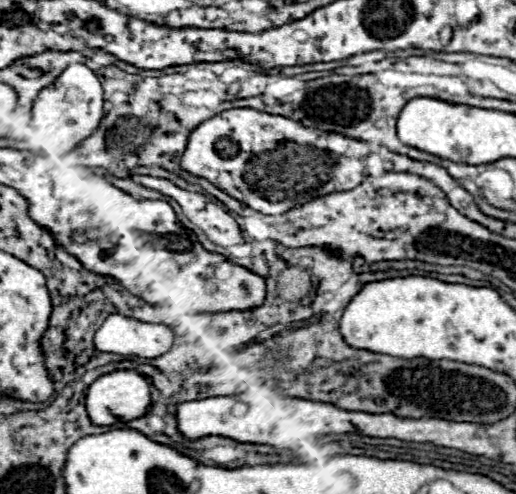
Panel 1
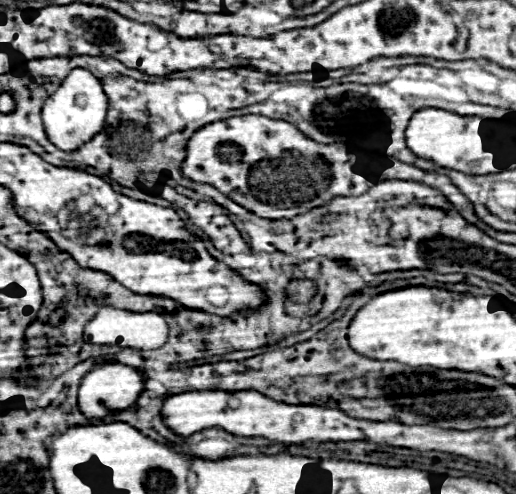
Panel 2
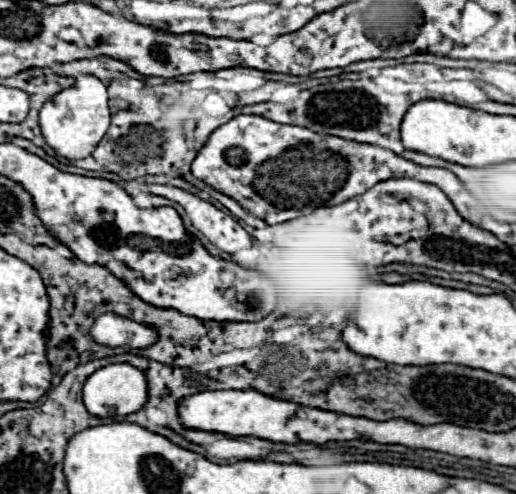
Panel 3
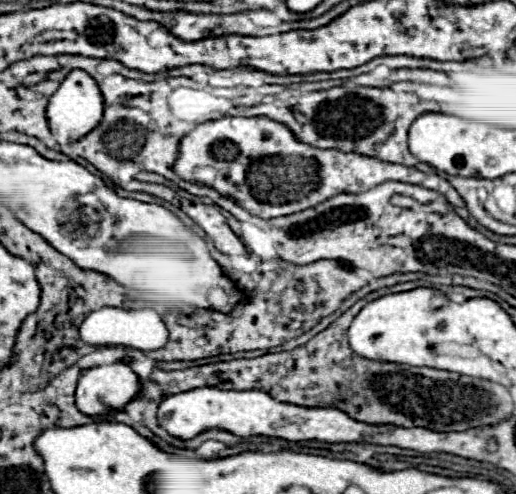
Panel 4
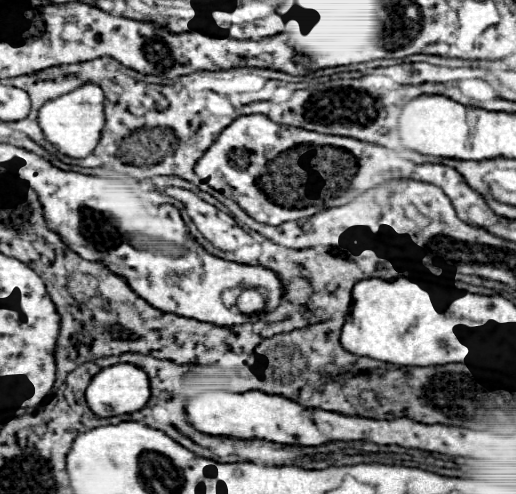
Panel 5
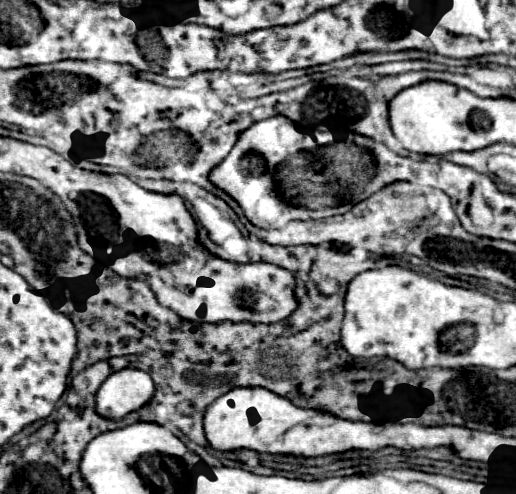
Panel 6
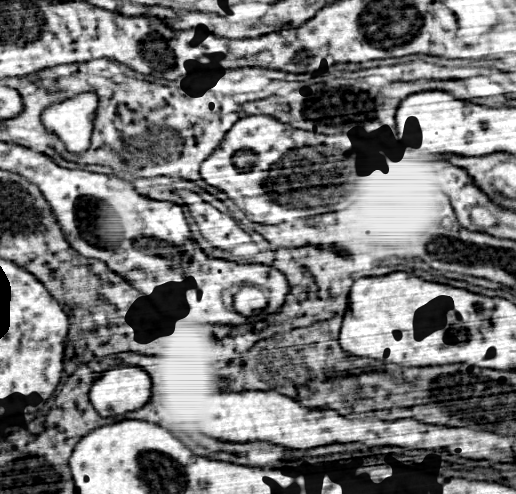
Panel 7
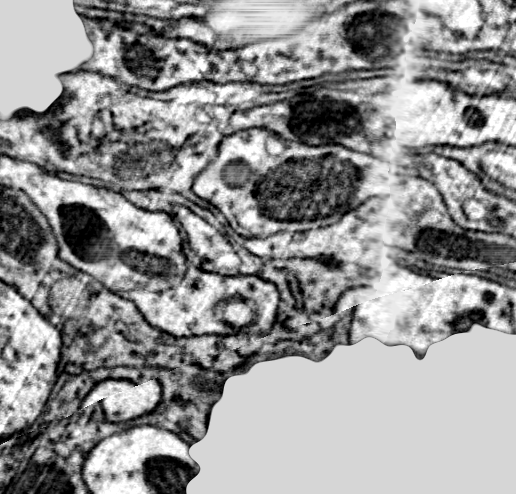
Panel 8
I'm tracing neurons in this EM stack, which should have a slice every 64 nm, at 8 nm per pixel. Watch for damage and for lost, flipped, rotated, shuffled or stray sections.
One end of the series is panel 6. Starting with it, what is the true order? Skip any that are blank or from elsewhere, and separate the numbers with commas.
6, 8, 7, 5, 3, 1, 2, 4

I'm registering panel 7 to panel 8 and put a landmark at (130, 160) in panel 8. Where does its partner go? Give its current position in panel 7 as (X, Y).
(142, 148)

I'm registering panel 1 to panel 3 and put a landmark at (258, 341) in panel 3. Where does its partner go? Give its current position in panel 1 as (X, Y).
(251, 334)

